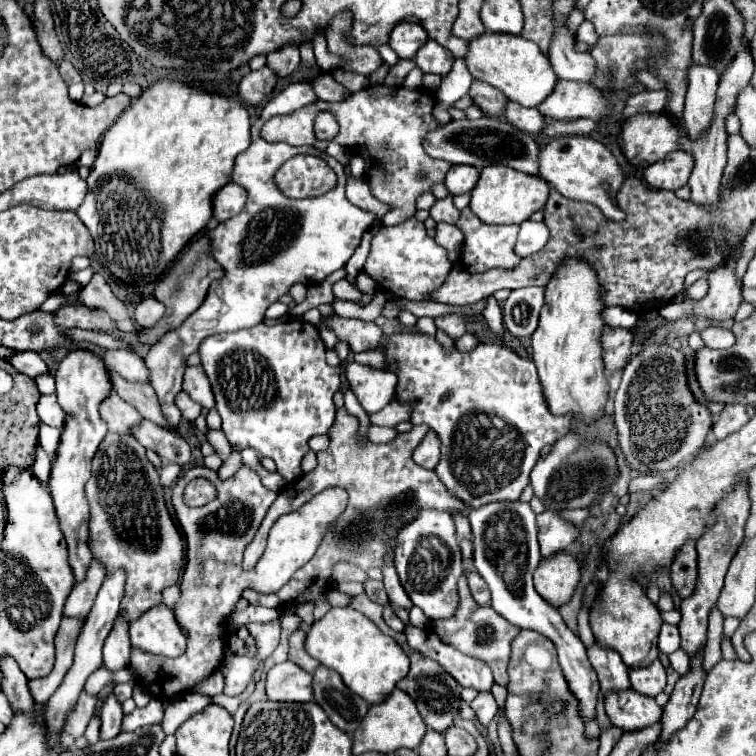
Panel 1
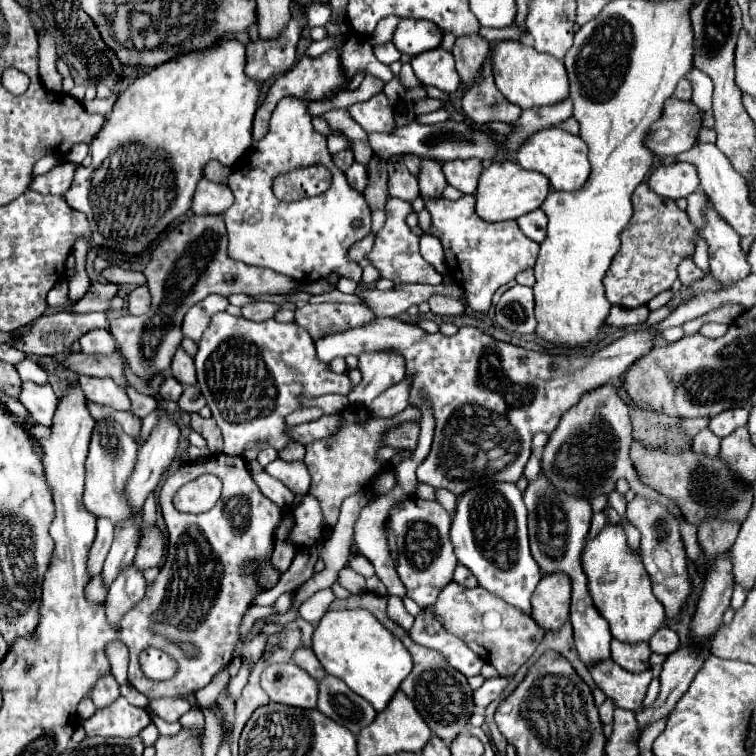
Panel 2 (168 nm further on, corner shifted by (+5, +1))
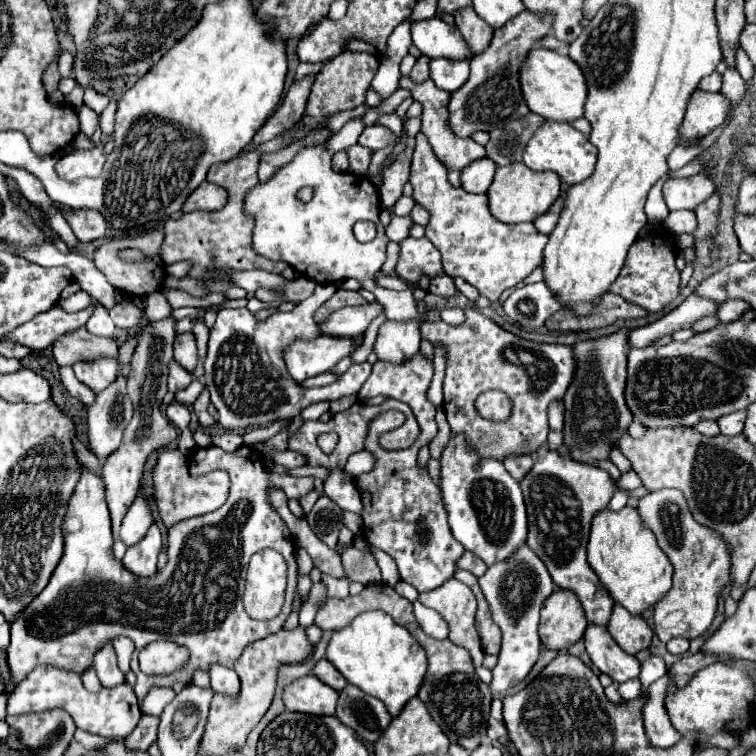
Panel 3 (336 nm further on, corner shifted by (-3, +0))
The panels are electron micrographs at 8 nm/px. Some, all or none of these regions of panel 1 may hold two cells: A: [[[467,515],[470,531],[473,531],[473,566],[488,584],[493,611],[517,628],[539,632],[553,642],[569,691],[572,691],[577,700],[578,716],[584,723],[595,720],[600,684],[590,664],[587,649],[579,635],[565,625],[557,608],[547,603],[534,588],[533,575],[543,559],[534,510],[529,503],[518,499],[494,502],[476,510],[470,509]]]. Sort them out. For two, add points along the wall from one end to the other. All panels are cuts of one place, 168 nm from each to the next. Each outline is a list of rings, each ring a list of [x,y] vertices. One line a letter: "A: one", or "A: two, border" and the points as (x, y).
A: one

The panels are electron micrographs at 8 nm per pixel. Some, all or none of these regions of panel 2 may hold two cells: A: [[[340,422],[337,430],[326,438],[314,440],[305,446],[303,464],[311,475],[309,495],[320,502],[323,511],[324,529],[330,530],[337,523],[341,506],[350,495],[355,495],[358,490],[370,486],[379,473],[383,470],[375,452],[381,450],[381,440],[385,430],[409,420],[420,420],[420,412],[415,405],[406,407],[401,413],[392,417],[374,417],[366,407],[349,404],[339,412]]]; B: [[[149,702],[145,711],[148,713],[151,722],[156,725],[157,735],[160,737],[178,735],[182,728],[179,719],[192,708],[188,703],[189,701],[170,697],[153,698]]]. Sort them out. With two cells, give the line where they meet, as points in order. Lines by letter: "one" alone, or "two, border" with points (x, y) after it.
A: one
B: two, border (146, 707), (167, 721), (178, 721)

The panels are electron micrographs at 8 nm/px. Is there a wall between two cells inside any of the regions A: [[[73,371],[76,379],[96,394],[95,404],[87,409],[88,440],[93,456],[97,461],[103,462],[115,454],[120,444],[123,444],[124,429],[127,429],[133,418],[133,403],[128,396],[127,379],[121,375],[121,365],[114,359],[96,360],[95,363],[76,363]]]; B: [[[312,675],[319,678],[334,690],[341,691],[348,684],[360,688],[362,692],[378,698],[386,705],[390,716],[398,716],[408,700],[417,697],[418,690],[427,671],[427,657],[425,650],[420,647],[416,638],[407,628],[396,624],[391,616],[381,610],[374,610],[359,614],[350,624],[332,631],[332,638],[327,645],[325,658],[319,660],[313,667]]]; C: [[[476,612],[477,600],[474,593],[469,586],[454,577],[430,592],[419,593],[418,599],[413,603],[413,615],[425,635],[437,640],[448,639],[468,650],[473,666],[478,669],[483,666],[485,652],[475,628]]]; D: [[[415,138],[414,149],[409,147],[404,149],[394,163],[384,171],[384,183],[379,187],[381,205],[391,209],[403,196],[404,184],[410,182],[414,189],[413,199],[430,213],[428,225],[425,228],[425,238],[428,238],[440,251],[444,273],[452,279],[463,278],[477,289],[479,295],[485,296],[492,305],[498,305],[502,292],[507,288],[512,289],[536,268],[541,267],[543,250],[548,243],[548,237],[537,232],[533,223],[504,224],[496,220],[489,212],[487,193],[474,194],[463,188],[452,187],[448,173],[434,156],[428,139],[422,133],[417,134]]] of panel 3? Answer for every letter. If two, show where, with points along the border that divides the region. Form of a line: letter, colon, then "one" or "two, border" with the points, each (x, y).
A: two, border (120, 374), (114, 382), (96, 394)
B: two, border (325, 658), (338, 670), (349, 683)
C: two, border (416, 599), (434, 610), (443, 619), (448, 628), (447, 638)
D: two, border (413, 150), (409, 172), (410, 181)

